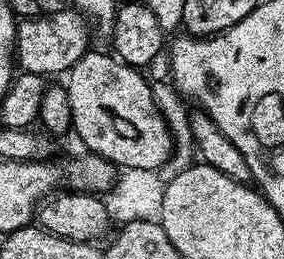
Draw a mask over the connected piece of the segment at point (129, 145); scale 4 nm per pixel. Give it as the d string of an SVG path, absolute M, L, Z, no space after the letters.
M110 53L107 54L83 54L81 60L77 60L77 64L73 64L65 75L69 105L73 108L71 130L87 145L84 147L88 151L99 154L106 162L112 162L116 168L162 171L163 166L171 159L172 135L151 95L152 83L143 79L139 75L142 73L136 67L125 64Z

